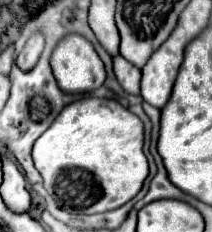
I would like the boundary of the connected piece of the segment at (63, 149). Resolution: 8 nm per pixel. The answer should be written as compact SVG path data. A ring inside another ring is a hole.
M86 96L68 104L36 140L32 158L44 178L44 188L60 208L72 214L98 214L106 212L104 208L120 208L140 192L148 176L142 120L118 100Z

